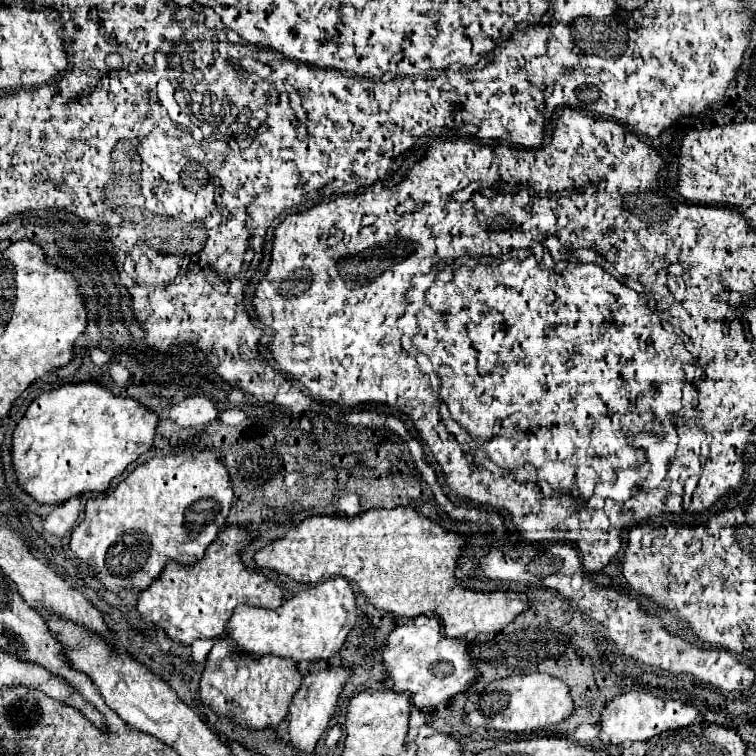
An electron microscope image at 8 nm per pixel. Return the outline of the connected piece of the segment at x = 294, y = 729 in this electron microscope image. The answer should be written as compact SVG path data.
M328 667L324 671L308 673L302 679L302 685L300 685L300 689L294 695L294 701L292 701L292 707L290 707L290 715L288 715L288 719L290 719L288 733L292 737L290 745L294 749L306 751L306 753L314 753L316 741L326 731L328 721L332 719L332 715L336 711L336 703L338 703L338 697L342 693L342 687L350 679L350 675L352 673L350 673L348 667Z

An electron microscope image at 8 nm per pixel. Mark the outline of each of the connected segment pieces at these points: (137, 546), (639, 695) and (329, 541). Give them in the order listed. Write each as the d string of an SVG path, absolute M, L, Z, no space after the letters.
M200 451L194 455L168 455L154 457L138 465L118 487L102 497L88 499L86 513L80 525L72 531L70 549L98 571L98 579L106 589L120 593L134 587L150 587L160 577L168 559L180 563L194 563L216 539L220 527L224 527L228 511L234 501L232 481L226 465L212 451Z
M642 691L624 693L624 695L618 695L612 701L608 701L606 707L602 709L602 719L600 719L602 729L600 729L598 739L602 743L610 743L610 745L648 741L654 735L660 735L664 731L692 725L698 715L700 713L696 707L686 705L678 699L660 699L660 697L654 697L652 693L642 693Z
M394 507L394 509L370 509L354 517L330 517L316 515L288 531L288 537L278 539L266 545L256 553L256 563L264 569L284 573L298 583L318 583L332 577L352 579L360 585L366 599L382 611L388 611L396 617L416 617L432 613L444 621L448 637L464 637L470 631L490 633L500 631L514 621L520 613L530 609L529 600L524 593L504 593L504 591L476 591L462 587L454 575L456 561L462 555L464 539L440 527L436 521L430 521L412 507Z

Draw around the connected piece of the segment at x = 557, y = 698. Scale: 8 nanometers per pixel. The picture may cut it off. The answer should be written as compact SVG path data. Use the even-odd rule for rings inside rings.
M528 673L492 681L482 695L468 695L466 723L470 727L492 727L504 731L532 731L568 719L574 711L570 689L564 681L548 673Z

